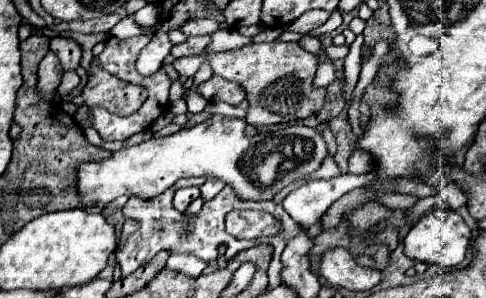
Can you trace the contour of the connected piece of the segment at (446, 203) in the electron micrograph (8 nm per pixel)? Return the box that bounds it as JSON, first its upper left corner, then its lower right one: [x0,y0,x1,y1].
[440,183,466,209]

